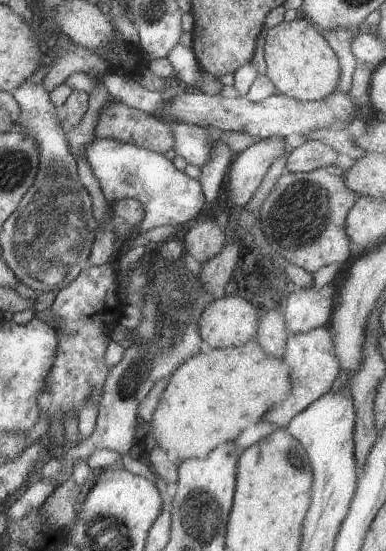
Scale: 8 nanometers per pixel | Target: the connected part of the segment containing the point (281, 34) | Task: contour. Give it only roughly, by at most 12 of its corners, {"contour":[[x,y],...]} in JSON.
{"contour":[[303,16],[268,28],[266,76],[313,102],[338,88],[324,33]]}

